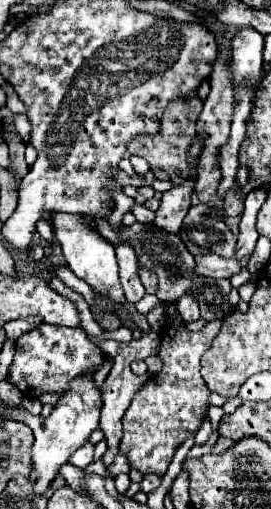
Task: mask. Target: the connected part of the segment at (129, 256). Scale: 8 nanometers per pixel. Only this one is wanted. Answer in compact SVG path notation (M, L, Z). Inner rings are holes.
M119 244L115 248L117 252L117 262L119 262L119 276L121 276L121 286L125 292L127 302L137 304L145 296L145 288L139 278L139 264L133 248L129 244Z

